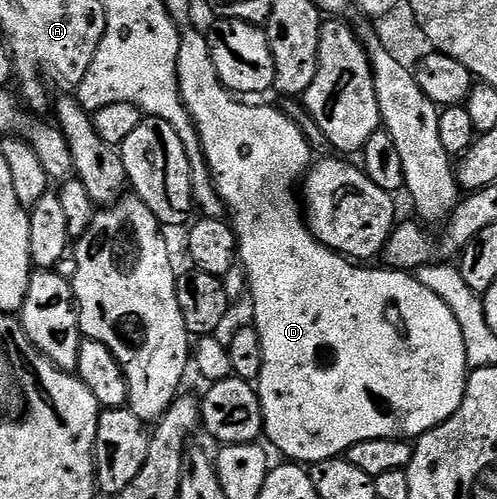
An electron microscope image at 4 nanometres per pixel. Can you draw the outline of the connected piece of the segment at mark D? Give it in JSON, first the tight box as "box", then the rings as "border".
{"box":[176,27,470,466],"border":[[[186,27],[183,31],[181,31],[180,49],[178,50],[178,66],[176,69],[178,70],[178,78],[180,79],[180,96],[184,99],[184,105],[187,106],[188,113],[192,115],[192,123],[196,125],[196,133],[200,135],[200,145],[206,154],[206,162],[210,166],[212,181],[218,190],[218,194],[224,200],[227,215],[230,217],[230,223],[236,233],[239,263],[242,265],[242,268],[244,264],[244,272],[248,275],[248,288],[246,288],[246,290],[251,296],[252,305],[254,306],[254,318],[252,319],[252,324],[258,330],[258,338],[262,338],[262,374],[260,375],[260,379],[258,381],[258,391],[260,394],[262,414],[264,415],[263,435],[266,437],[266,440],[268,436],[269,441],[267,440],[267,443],[271,445],[273,449],[276,447],[277,450],[284,455],[281,457],[287,458],[289,461],[295,462],[301,466],[311,466],[313,464],[317,464],[318,462],[322,462],[323,460],[334,458],[335,456],[344,456],[350,446],[354,446],[358,442],[366,442],[370,438],[390,438],[391,440],[407,440],[412,442],[417,438],[426,435],[431,428],[437,428],[442,422],[449,420],[449,418],[458,410],[458,406],[462,402],[464,391],[468,385],[468,377],[470,375],[470,369],[468,363],[466,362],[466,346],[462,342],[462,334],[460,333],[458,322],[454,318],[454,314],[450,314],[450,306],[446,306],[446,302],[442,302],[442,298],[438,298],[438,294],[434,294],[434,290],[426,290],[426,286],[422,286],[422,282],[418,282],[415,275],[409,274],[404,270],[385,270],[383,267],[380,267],[381,269],[372,268],[376,266],[361,266],[359,263],[350,262],[348,257],[340,255],[339,252],[332,251],[331,248],[328,248],[324,243],[318,240],[314,233],[308,231],[305,217],[302,215],[302,200],[298,195],[298,185],[305,179],[305,177],[307,177],[310,169],[313,167],[313,145],[309,144],[302,130],[294,121],[291,120],[291,118],[287,116],[284,110],[281,110],[279,107],[278,109],[267,108],[264,104],[252,104],[256,102],[245,102],[243,99],[237,98],[233,95],[233,93],[229,92],[228,89],[225,88],[224,83],[218,78],[218,70],[212,61],[212,51],[208,45],[208,37],[203,31],[200,33],[196,28],[187,29]]]}

